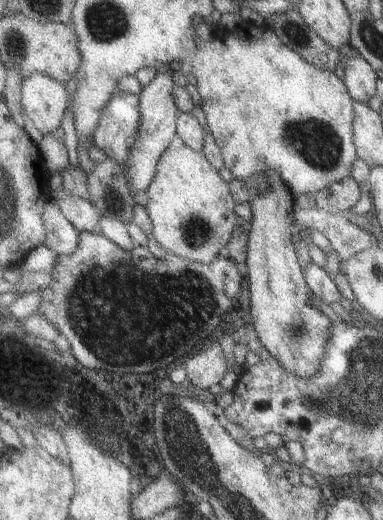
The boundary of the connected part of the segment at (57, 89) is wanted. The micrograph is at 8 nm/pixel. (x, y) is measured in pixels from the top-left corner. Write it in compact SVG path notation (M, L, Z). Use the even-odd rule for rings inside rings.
M35 73L23 82L22 108L45 135L52 135L66 118L72 96L61 80Z

